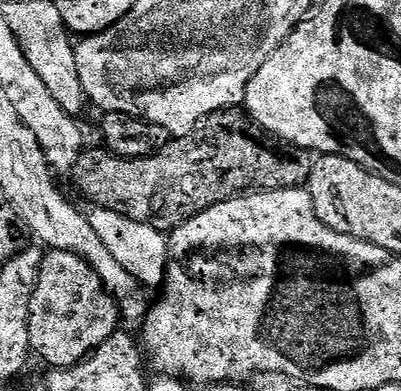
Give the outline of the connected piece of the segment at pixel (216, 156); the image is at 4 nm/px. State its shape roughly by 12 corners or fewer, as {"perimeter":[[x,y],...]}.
{"perimeter":[[247,111],[204,116],[150,157],[85,150],[92,207],[171,233],[210,203],[289,186]]}

